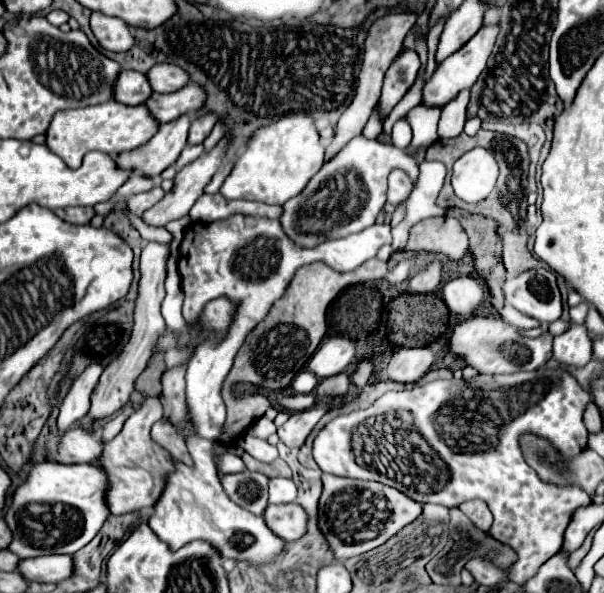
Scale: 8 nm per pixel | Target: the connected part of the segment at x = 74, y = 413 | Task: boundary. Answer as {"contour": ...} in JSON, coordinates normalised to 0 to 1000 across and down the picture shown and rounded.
{"contour":[[[157,612],[157,616],[147,616],[121,642],[111,669],[104,673],[101,693],[98,693],[98,707],[94,707],[98,734],[111,730],[111,723],[118,723],[118,717],[124,717],[131,707],[137,707],[147,696],[147,690],[151,690],[151,659],[164,646],[167,629],[171,629],[171,619]]]}

